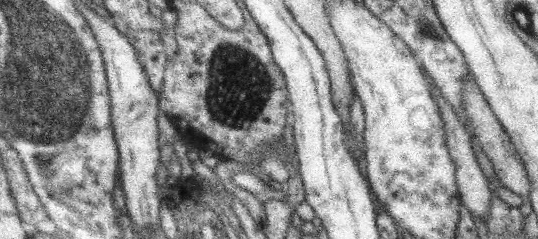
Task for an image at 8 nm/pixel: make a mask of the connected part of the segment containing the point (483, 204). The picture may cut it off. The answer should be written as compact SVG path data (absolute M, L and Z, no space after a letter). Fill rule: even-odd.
M426 81L427 84L429 84L429 92L431 92L431 96L434 98L444 122L444 139L450 157L453 159L455 165L454 177L463 211L469 211L473 216L480 218L481 221L486 220L486 218L488 218L492 192L490 191L487 179L481 173L481 169L479 169L479 164L475 161L471 136L468 135L463 120L460 120L461 115L456 116L456 114L452 112L451 107L445 102L445 99L441 97L441 93L431 85L431 81Z

